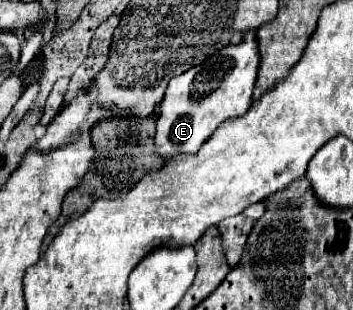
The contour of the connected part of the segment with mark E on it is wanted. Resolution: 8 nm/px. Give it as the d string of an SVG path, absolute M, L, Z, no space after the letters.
M245 33L241 45L227 45L205 63L191 67L189 71L173 77L167 85L165 97L157 113L155 153L163 161L171 161L177 155L193 155L211 137L211 133L227 119L245 115L251 107L253 83L257 79L259 51L255 33Z

